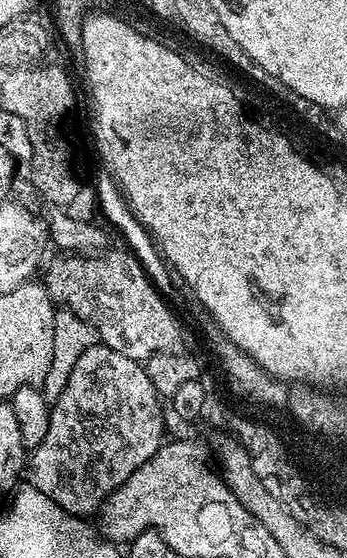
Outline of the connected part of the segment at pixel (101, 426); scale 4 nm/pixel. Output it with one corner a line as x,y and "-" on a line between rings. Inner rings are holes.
102,344
81,352
81,360
73,364
73,372
61,396
51,406
49,432
45,432
45,440
30,451
30,485
51,497
72,516
89,513
93,504
98,505
104,496
118,490
129,475
137,472
141,464
148,462
159,451
165,435
159,431
155,402
153,384
136,359
121,356
121,352
113,352
113,348

